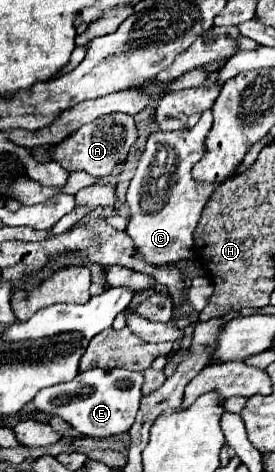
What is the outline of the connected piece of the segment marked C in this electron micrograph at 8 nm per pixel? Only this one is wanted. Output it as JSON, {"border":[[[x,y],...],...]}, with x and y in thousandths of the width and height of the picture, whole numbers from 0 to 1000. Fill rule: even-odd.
{"border":[[[749,233],[749,237],[735,237],[720,263],[684,271],[684,275],[560,280],[538,292],[531,314],[509,331],[495,369],[487,369],[487,377],[465,394],[465,415],[458,415],[458,428],[473,436],[473,470],[465,470],[458,496],[487,508],[495,538],[553,564],[633,559],[633,555],[684,551],[684,547],[705,542],[705,504],[698,504],[698,496],[720,479],[735,441],[749,436],[749,424],[764,419],[764,411],[785,398],[764,398],[764,390],[749,394],[749,390],[720,390],[713,381],[698,381],[691,360],[742,326],[742,292],[749,292],[749,280],[764,275],[764,267],[771,267],[771,233]]]}

